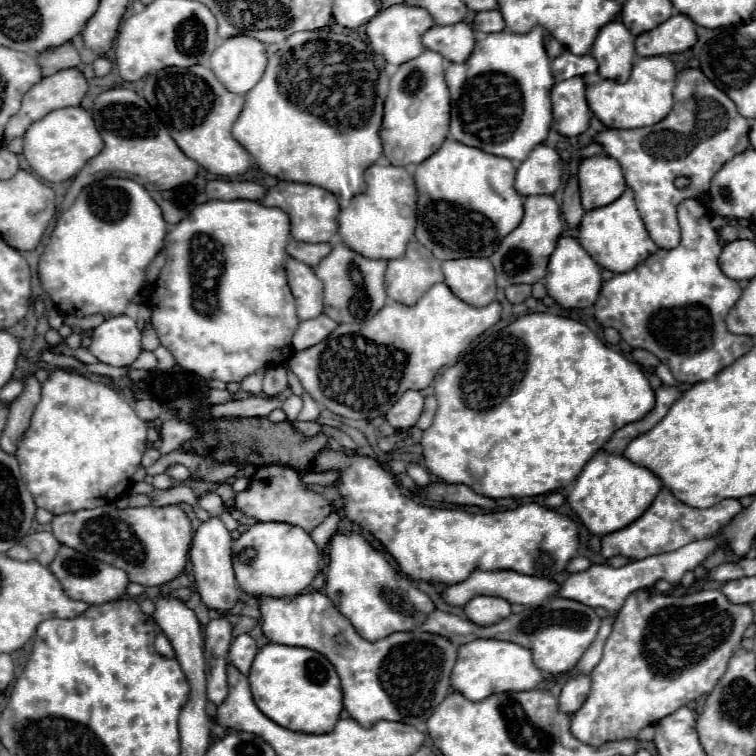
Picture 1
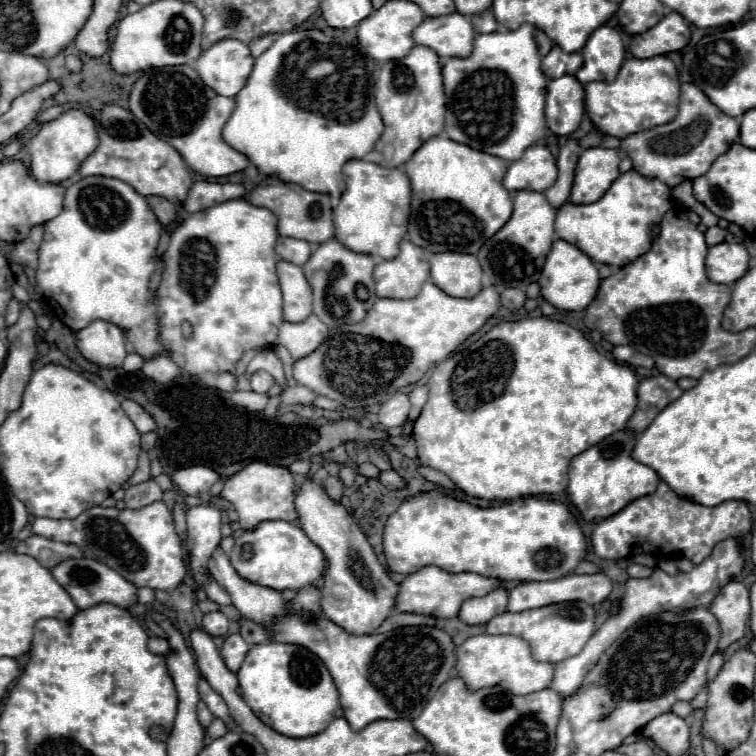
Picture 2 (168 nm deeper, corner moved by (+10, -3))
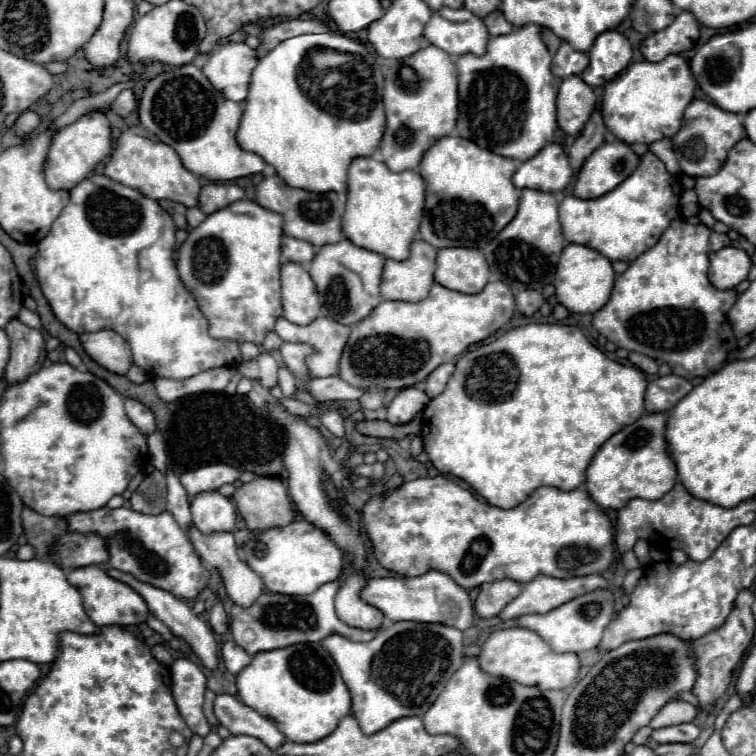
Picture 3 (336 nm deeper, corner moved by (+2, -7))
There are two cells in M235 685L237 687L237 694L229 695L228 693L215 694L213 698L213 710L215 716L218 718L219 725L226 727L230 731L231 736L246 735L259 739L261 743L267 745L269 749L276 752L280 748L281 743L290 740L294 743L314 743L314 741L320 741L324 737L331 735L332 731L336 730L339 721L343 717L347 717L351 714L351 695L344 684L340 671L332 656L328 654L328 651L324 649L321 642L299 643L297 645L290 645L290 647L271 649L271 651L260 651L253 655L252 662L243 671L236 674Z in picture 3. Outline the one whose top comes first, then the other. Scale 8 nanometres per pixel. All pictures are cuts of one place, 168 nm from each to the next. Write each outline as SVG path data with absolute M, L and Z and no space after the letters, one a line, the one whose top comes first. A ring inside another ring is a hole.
M321 642L299 643L290 647L260 651L252 662L236 674L237 696L263 717L273 720L282 735L294 743L314 743L331 735L339 721L351 714L351 695L332 656Z
M228 693L215 694L213 710L219 725L226 727L231 736L246 735L259 739L269 749L276 752L281 743L287 741L273 720L260 715L242 703L239 696Z

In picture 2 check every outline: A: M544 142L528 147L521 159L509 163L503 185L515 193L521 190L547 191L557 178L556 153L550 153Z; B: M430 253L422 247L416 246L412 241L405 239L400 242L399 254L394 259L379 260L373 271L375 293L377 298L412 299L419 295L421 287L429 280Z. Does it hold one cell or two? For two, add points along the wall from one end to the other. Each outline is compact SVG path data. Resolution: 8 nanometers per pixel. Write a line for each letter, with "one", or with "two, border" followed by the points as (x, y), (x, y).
A: one
B: one

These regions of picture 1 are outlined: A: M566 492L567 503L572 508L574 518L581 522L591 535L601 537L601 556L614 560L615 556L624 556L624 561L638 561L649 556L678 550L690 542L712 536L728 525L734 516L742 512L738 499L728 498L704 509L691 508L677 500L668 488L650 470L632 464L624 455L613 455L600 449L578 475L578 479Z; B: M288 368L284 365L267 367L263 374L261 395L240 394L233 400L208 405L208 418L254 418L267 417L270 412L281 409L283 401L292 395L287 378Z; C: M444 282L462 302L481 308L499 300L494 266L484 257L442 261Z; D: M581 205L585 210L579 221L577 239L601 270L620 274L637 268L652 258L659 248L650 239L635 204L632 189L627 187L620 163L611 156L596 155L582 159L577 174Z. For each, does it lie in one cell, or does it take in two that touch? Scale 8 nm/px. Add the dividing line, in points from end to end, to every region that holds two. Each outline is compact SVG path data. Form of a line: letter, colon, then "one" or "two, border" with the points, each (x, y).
A: two, border (663, 487), (649, 506), (636, 519), (629, 524), (607, 532), (601, 537)
B: two, border (289, 387), (277, 395), (268, 396), (262, 394)
C: one
D: two, border (626, 186), (616, 199), (600, 207), (590, 208), (585, 211)

